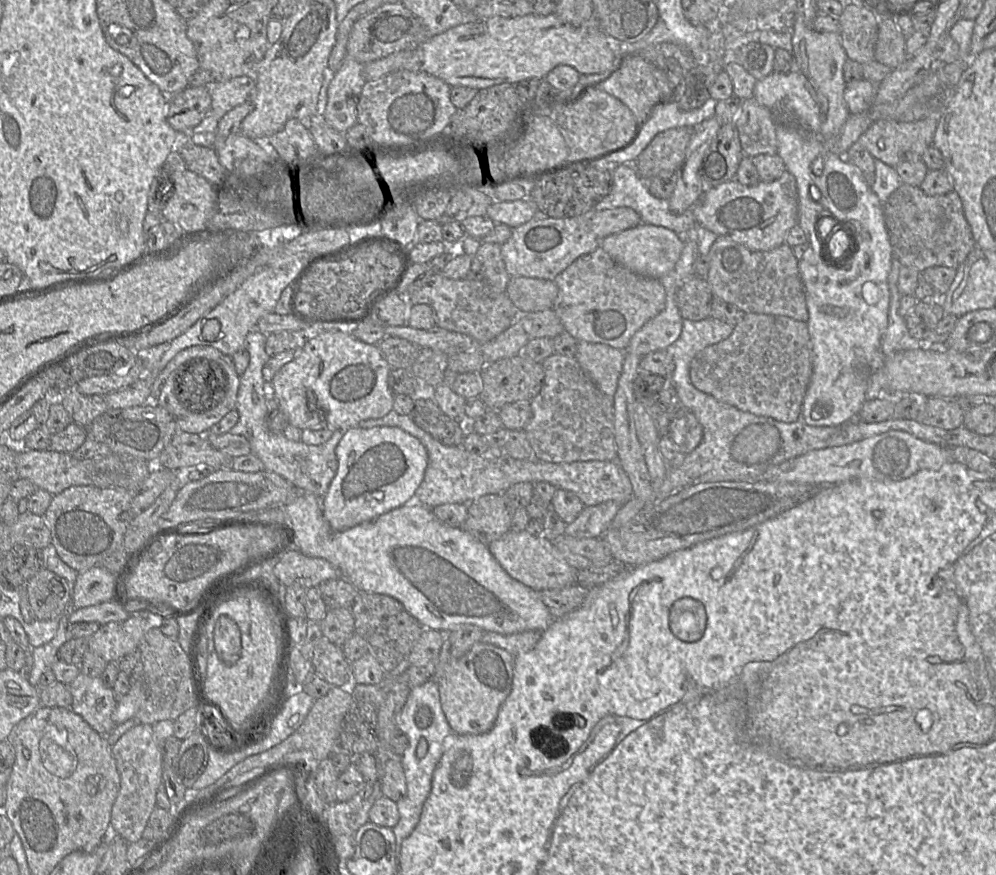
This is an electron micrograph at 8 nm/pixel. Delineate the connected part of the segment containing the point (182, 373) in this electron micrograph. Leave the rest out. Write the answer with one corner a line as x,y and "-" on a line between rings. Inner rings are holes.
195,358
189,361
176,369
174,393
177,400
194,413
214,409
223,401
228,390
225,370
211,359

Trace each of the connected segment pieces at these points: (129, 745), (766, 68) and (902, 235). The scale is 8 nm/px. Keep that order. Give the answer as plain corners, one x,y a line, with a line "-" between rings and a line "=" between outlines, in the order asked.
137,724
112,746
111,752
120,775
120,790
113,804
110,831
129,844
142,838
148,819
156,807
156,793
162,783
163,761
152,725
=
751,42
732,53
732,59
740,63
757,80
774,72
775,49
770,45
=
904,184
883,204
885,226
892,247
892,257
902,266
922,273
935,266
957,268
976,246
965,218
962,201
955,191
929,196
920,187

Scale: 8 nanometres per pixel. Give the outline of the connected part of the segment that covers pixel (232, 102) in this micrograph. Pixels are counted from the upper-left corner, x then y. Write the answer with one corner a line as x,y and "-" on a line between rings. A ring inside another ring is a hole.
253,74
232,78
228,81
215,82
211,86
211,111
223,117
233,108
245,103
255,87

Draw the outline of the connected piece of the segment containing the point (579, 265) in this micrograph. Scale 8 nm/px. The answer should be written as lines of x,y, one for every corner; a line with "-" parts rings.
600,246
595,251
578,257
553,281
558,287
558,295
552,309
560,318
565,332
577,340
602,343
622,351
627,349
633,335
665,306
665,289
658,279
637,274
620,265

